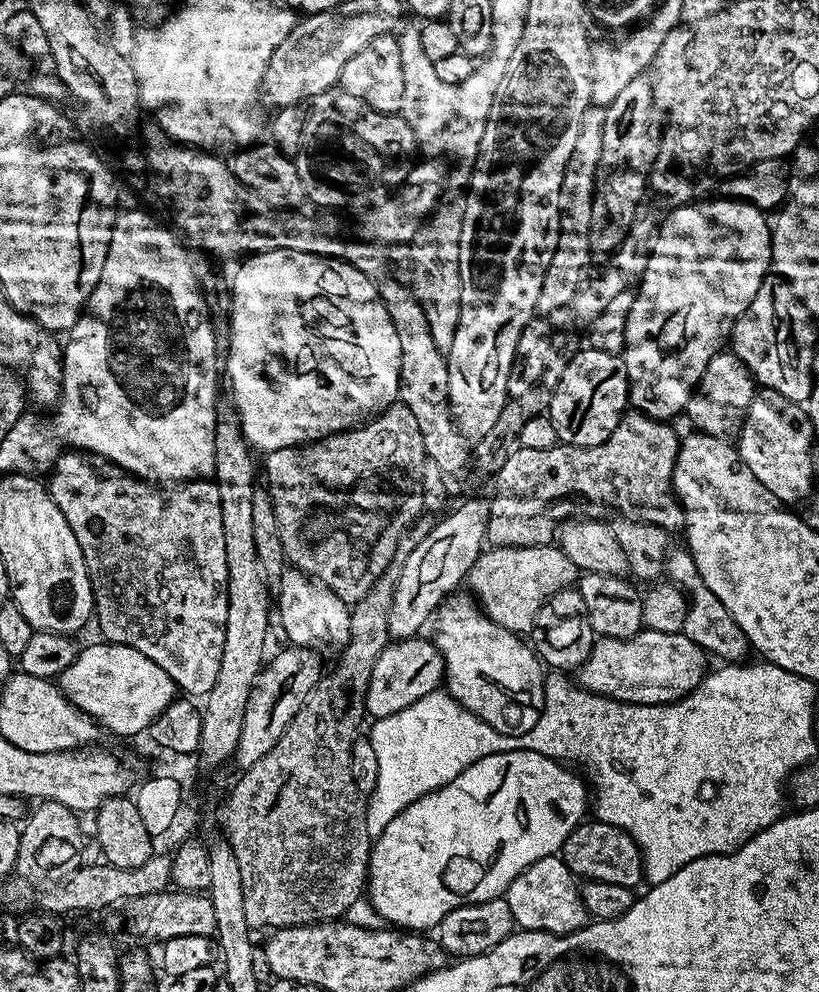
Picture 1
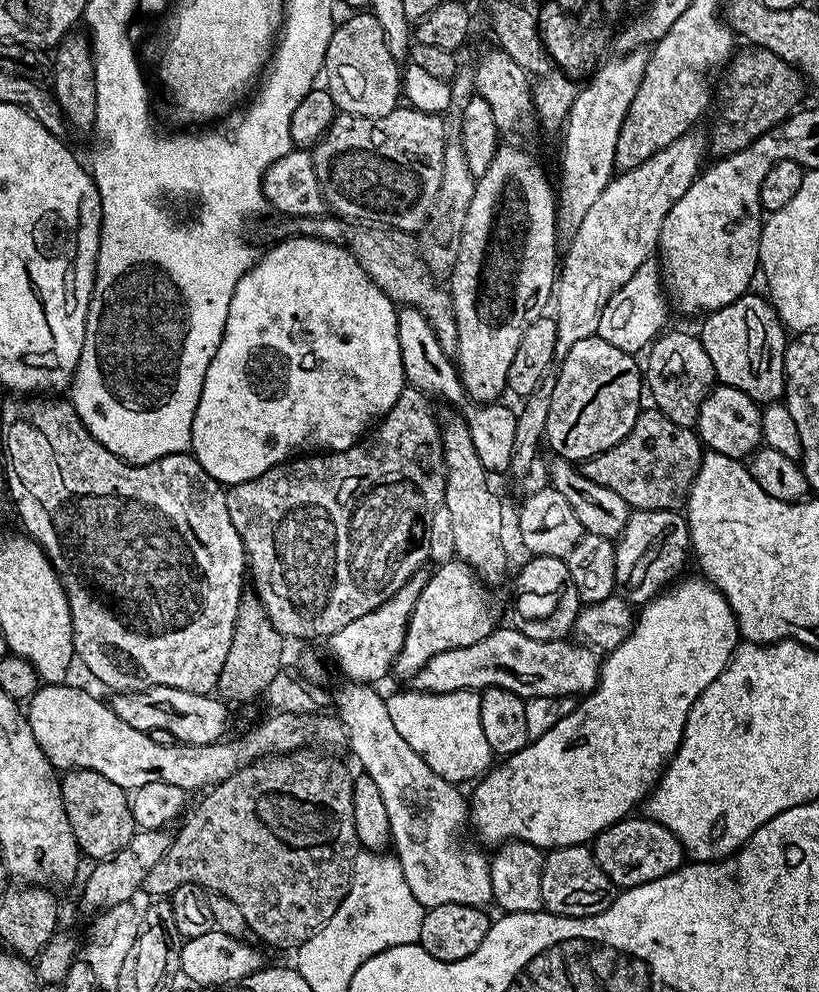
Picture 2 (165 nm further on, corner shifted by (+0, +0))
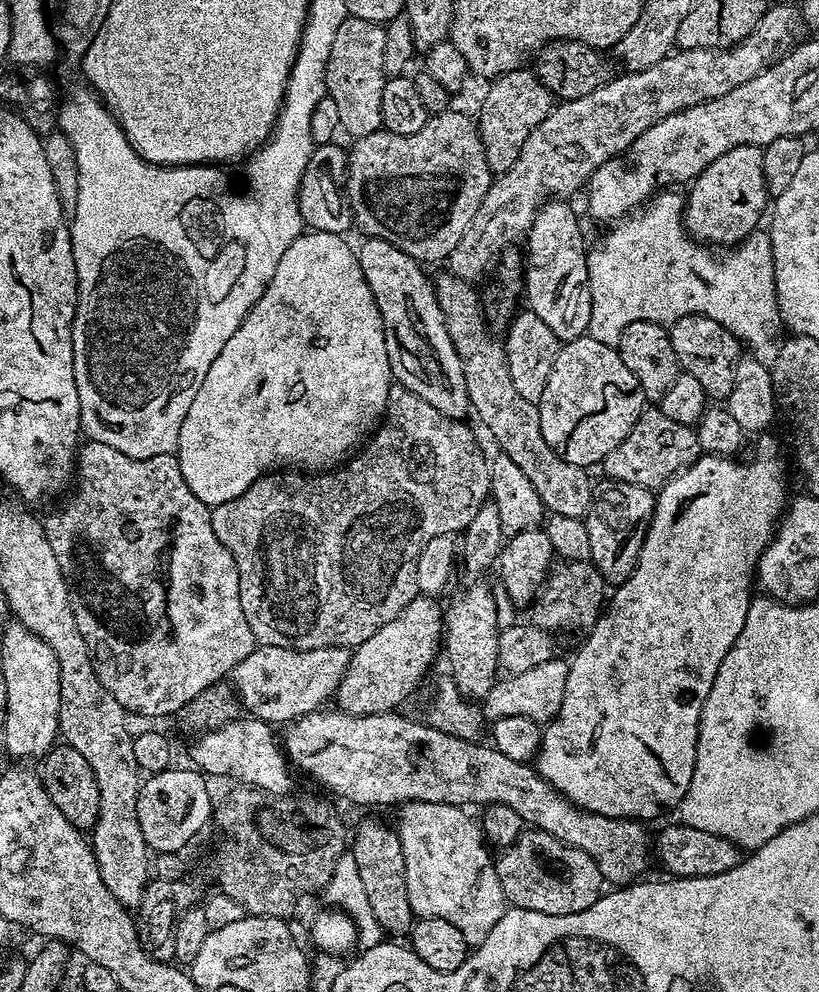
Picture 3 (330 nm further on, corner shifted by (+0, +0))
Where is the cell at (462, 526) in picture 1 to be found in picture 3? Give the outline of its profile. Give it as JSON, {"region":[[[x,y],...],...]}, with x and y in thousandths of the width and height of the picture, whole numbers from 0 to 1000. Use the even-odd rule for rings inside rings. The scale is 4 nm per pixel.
{"region":[[[315,651],[288,674],[281,678],[282,689],[291,699],[291,705],[314,726],[322,726],[333,732],[347,732],[353,728],[387,717],[394,706],[404,707],[410,694],[425,674],[427,664],[422,653],[385,653],[361,657],[358,653]]]}

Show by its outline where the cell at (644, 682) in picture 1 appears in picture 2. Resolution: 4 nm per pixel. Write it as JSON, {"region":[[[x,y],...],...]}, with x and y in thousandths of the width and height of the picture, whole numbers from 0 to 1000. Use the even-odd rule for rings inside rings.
{"region":[[[607,632],[589,647],[579,647],[579,651],[545,655],[540,659],[530,659],[525,667],[520,667],[501,683],[501,690],[509,698],[570,698],[593,694],[612,694],[640,703],[641,707],[652,703],[672,704],[673,702],[712,703],[728,695],[733,683],[734,662],[722,652],[708,647],[687,645],[653,645],[635,637],[634,632]]]}

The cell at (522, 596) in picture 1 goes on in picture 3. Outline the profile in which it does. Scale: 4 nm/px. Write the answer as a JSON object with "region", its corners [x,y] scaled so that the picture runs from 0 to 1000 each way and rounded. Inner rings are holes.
{"region":[[[509,599],[486,623],[433,650],[422,679],[410,694],[408,710],[414,717],[451,722],[490,713],[487,710],[512,692],[540,649],[540,613],[531,608],[529,602]]]}

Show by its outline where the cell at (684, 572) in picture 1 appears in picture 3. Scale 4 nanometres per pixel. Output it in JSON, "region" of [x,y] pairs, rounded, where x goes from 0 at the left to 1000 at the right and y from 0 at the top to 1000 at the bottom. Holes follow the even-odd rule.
{"region":[[[734,483],[726,489],[723,509],[713,524],[720,538],[722,568],[735,579],[739,590],[755,591],[764,587],[784,554],[784,546],[791,537],[796,519],[801,513],[801,500],[797,493],[774,490],[769,486]]]}

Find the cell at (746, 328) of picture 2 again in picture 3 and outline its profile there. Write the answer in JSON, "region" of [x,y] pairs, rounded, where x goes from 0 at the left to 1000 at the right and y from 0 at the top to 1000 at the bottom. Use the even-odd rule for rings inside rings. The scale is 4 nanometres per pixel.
{"region":[[[849,315],[824,323],[816,331],[816,340],[832,372],[852,381],[863,400],[871,399],[874,405],[888,404],[894,386],[899,384],[899,368],[906,359],[906,348],[899,339],[872,325],[872,321]]]}

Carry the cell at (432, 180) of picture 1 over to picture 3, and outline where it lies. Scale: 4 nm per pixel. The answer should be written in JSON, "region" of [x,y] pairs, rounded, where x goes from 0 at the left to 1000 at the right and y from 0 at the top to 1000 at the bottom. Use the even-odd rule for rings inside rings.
{"region":[[[636,67],[629,69],[625,73],[614,74],[600,82],[601,85],[596,89],[596,94],[591,97],[591,102],[586,105],[586,117],[584,116],[584,128],[586,138],[589,139],[589,147],[593,151],[593,163],[598,167],[602,175],[609,175],[623,171],[628,167],[628,163],[632,163],[632,155],[637,151],[637,147],[642,143],[642,139],[647,139],[647,135],[665,121],[669,114],[676,108],[676,98],[661,81],[656,81],[653,72],[646,71],[643,68]]]}

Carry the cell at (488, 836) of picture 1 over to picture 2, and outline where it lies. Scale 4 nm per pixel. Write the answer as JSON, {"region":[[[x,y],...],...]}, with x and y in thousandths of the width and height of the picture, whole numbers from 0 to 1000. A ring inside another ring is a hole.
{"region":[[[830,583],[819,591],[812,592],[811,596],[797,601],[790,609],[780,614],[772,630],[772,638],[766,641],[753,653],[746,654],[736,662],[733,670],[733,683],[728,695],[717,699],[705,709],[703,715],[691,724],[686,724],[667,740],[646,745],[645,750],[637,756],[632,756],[625,762],[617,762],[604,772],[597,773],[590,782],[585,783],[581,795],[574,798],[574,831],[581,834],[581,839],[586,842],[585,850],[602,851],[609,853],[620,850],[621,847],[636,847],[643,851],[657,853],[662,857],[673,857],[675,855],[690,855],[702,851],[717,852],[726,847],[728,842],[735,837],[740,837],[747,831],[753,831],[756,827],[763,826],[773,817],[788,809],[791,805],[791,799],[801,793],[806,787],[806,780],[811,777],[814,769],[819,766],[821,761],[828,756],[833,748],[833,740],[838,732],[838,724],[847,712],[847,708],[882,679],[882,675],[894,664],[895,657],[901,652],[901,634],[899,631],[899,621],[891,615],[886,603],[880,597],[864,588],[858,583],[851,585],[835,585]]]}

